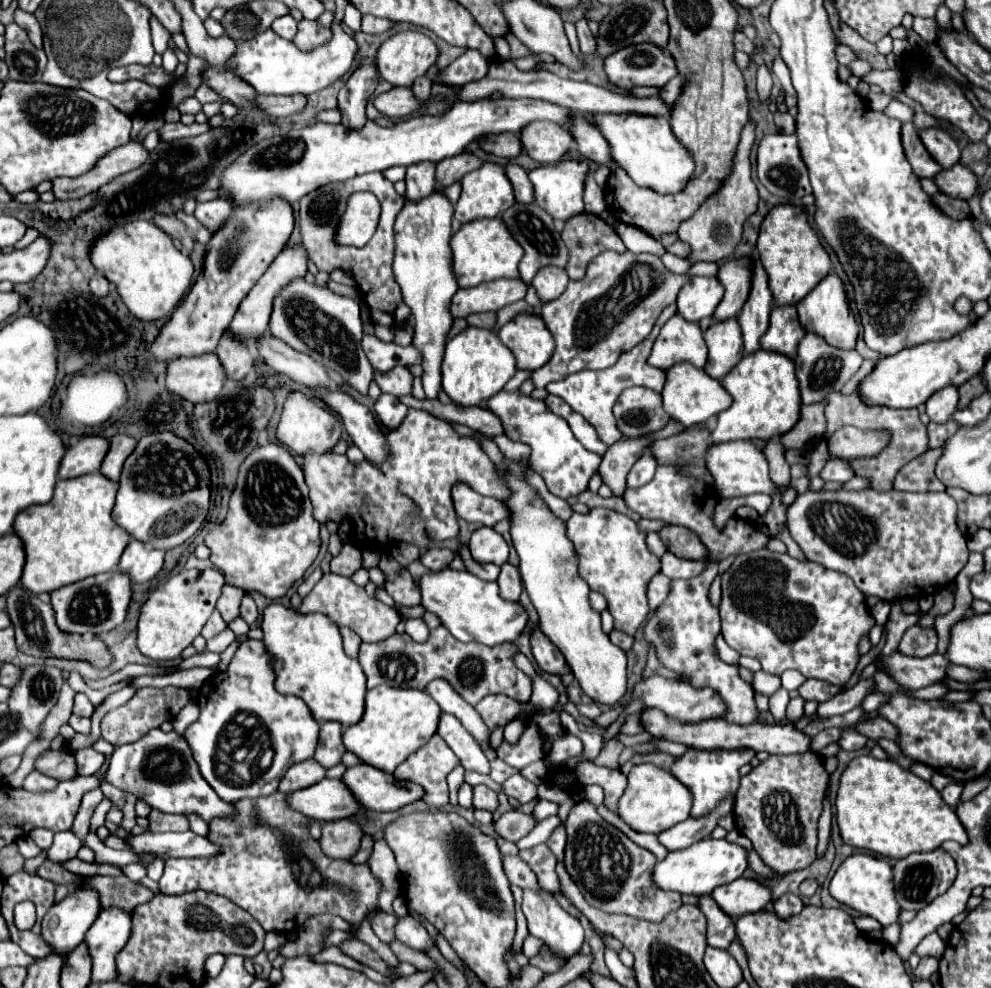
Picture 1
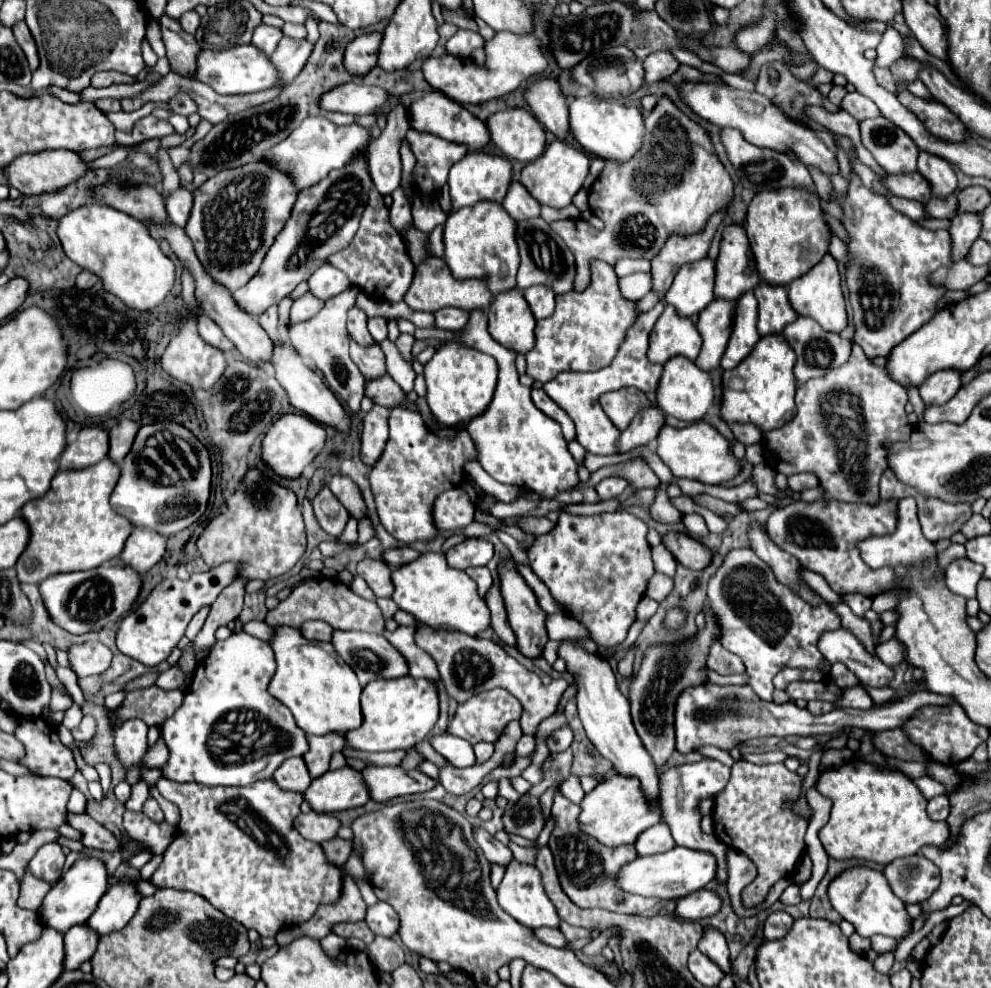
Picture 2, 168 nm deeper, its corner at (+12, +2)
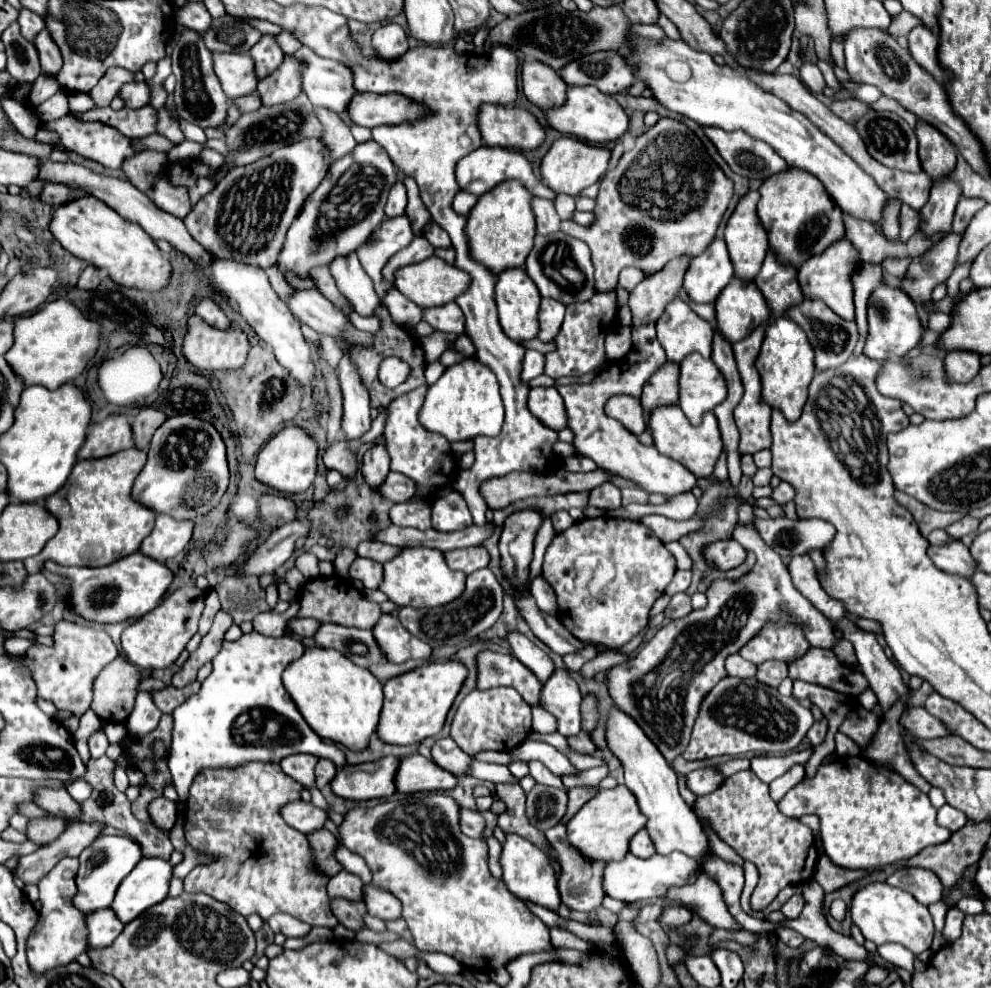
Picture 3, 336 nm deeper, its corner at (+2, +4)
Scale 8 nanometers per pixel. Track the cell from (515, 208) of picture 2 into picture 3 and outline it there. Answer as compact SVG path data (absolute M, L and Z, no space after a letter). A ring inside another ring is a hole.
M534 197L532 209L534 209L534 215L536 215L536 231L540 235L550 235L550 233L560 231L560 217L558 217L552 201Z

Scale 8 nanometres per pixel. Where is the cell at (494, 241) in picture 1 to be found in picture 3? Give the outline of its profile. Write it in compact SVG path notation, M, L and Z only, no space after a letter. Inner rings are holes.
M502 181L498 189L492 189L486 193L486 197L480 197L478 203L468 213L468 225L466 225L466 237L470 243L470 255L480 261L482 265L490 267L496 275L504 267L522 267L536 235L536 221L532 213L532 193L522 185L522 181Z

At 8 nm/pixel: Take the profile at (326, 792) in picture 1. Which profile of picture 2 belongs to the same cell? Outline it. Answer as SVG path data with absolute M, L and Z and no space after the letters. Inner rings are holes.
M352 767L326 771L304 791L304 801L308 801L316 813L336 813L362 807L368 799L362 775Z

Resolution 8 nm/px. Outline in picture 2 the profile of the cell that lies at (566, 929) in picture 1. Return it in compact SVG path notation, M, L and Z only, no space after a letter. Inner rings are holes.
M516 859L506 867L506 875L498 887L498 903L500 907L512 915L518 923L538 929L538 927L560 927L560 917L556 913L556 909L552 907L552 901L548 899L548 895L544 893L542 881L540 881L540 871L536 871L534 865L526 865L526 863L518 863Z

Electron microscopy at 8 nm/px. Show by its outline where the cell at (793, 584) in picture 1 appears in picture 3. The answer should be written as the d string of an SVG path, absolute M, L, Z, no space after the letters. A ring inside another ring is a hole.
M768 625L762 633L758 633L758 637L748 641L740 649L740 655L754 665L760 665L768 659L792 663L794 659L802 657L802 653L806 653L808 647L810 645L804 639L802 629L798 629L798 625Z

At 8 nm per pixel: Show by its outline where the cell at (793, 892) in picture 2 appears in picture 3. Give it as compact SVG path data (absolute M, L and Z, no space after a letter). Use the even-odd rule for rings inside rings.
M796 893L780 911L786 919L796 919L802 913L802 907L804 907L804 899L802 899L800 893Z

